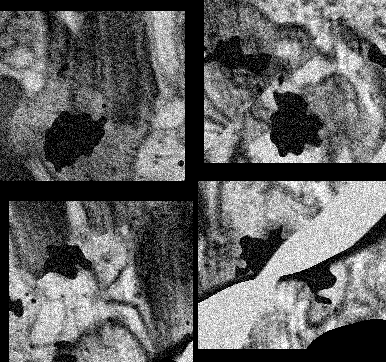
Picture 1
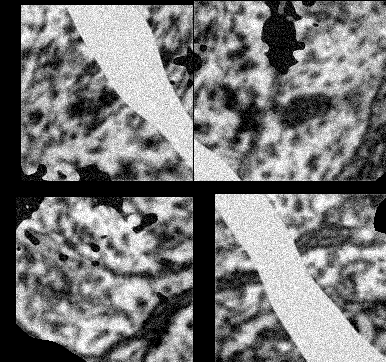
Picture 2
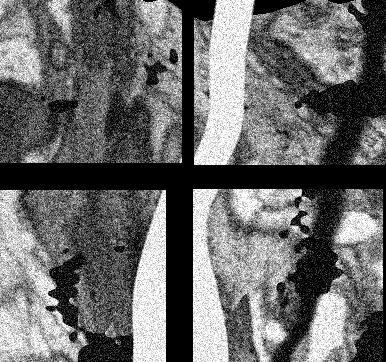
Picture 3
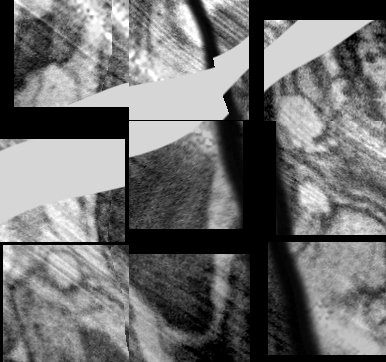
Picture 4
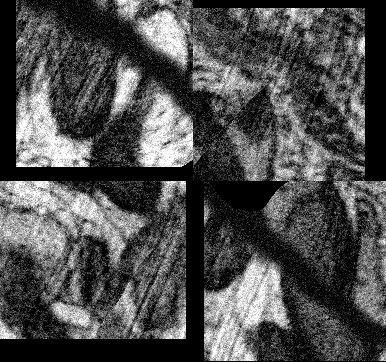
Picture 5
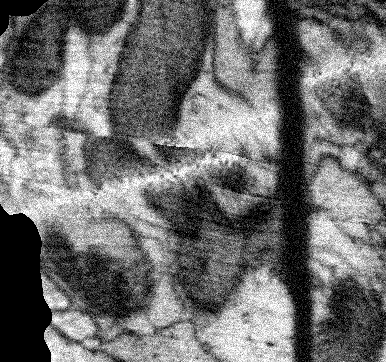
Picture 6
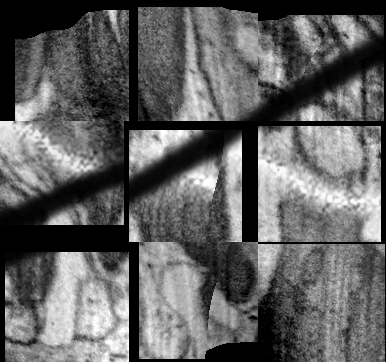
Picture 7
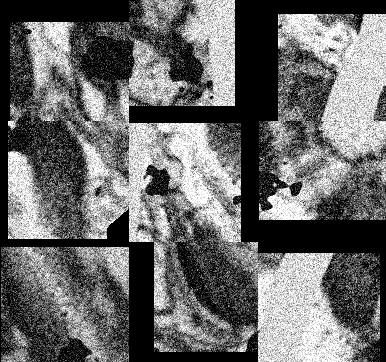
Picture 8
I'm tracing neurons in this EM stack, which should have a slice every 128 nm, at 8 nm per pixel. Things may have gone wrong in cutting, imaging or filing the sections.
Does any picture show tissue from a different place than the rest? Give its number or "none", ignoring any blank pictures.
2

